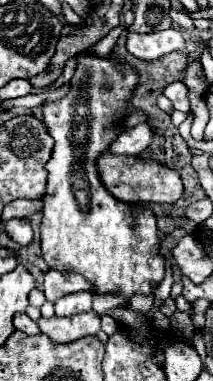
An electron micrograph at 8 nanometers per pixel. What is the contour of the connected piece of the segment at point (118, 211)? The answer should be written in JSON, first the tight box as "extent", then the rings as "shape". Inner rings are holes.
{"extent":[40,55,164,307],"shape":[[[84,55],[78,59],[70,83],[72,89],[66,97],[42,105],[44,123],[48,127],[48,133],[56,141],[50,163],[46,165],[48,189],[44,195],[44,219],[40,225],[42,255],[50,267],[62,271],[64,275],[80,273],[92,285],[92,293],[96,297],[114,293],[124,299],[126,307],[130,307],[132,305],[130,301],[136,293],[152,295],[164,279],[164,259],[158,255],[156,217],[152,211],[134,211],[130,205],[108,195],[108,191],[102,187],[96,173],[96,157],[108,149],[112,139],[116,139],[116,133],[112,129],[114,125],[120,123],[124,115],[128,97],[138,83],[138,73],[128,65],[112,63],[110,59]],[[132,213],[138,213],[136,221],[130,217]]]}

